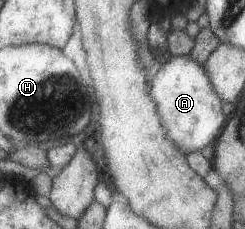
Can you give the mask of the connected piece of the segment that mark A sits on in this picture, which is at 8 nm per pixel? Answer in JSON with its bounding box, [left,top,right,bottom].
[151,55,226,156]

